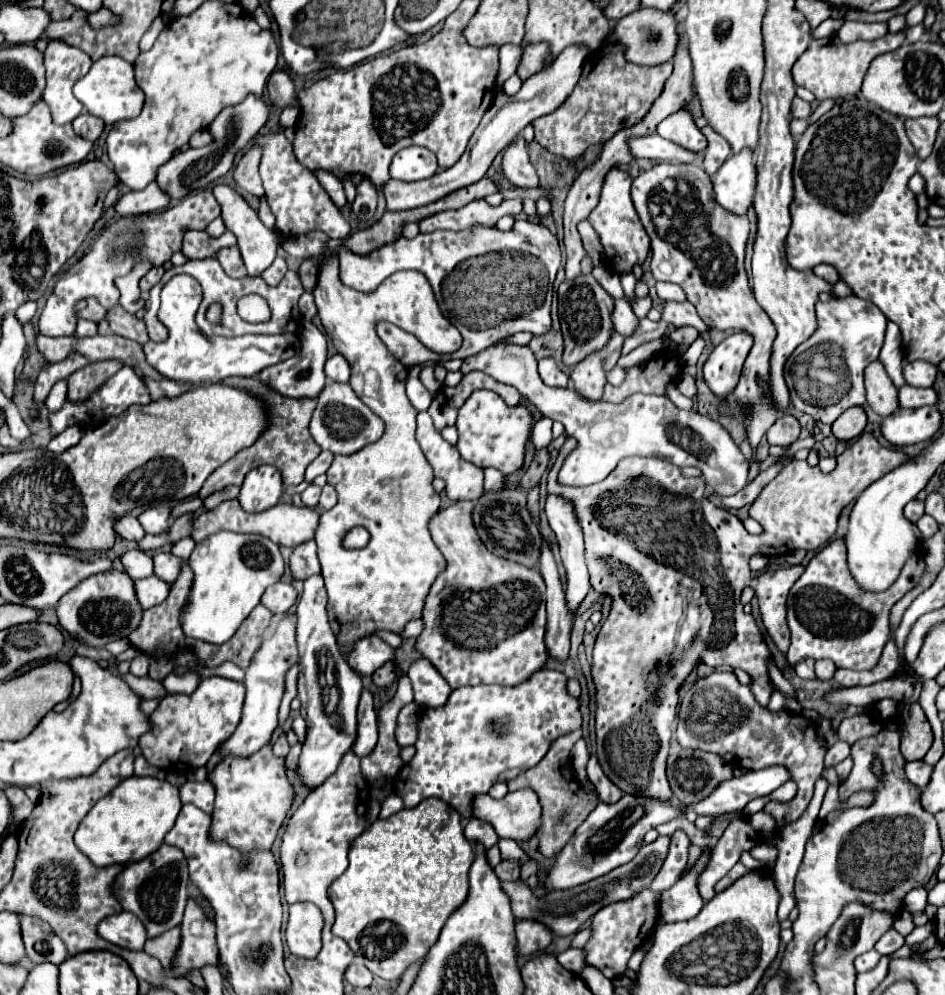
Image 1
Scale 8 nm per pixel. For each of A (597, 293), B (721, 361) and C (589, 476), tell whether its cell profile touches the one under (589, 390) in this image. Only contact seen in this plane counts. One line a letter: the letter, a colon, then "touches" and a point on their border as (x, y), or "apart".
A: touches (586, 357)
B: apart
C: touches (584, 396)

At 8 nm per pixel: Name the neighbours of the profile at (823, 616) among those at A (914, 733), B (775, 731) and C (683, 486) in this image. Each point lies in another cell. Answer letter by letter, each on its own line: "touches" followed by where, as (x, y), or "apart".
A: apart
B: apart
C: touches (785, 608)

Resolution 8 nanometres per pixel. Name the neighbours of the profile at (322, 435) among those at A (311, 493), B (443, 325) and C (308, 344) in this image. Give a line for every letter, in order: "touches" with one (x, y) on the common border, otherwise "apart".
A: apart
B: touches (373, 413)
C: touches (322, 389)

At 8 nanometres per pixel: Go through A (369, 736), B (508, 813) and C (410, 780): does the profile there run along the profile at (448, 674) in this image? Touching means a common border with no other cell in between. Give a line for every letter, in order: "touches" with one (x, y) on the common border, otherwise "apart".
A: apart
B: apart
C: touches (498, 684)

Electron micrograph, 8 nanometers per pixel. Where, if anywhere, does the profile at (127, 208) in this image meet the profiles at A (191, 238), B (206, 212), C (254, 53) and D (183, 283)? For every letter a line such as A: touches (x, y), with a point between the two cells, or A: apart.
A: apart
B: touches (149, 212)
C: touches (143, 188)
D: apart

